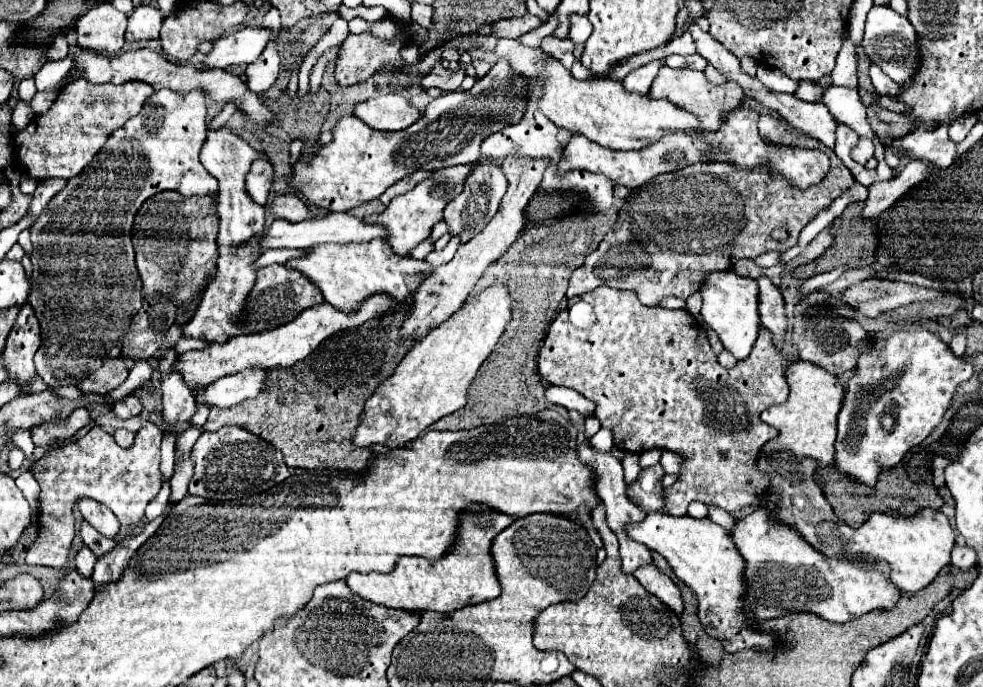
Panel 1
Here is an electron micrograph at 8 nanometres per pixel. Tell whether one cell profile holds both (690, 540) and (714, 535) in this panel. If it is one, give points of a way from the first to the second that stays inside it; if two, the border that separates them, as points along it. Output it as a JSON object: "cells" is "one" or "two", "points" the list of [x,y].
{"cells":"one","points":[[702,537]]}

